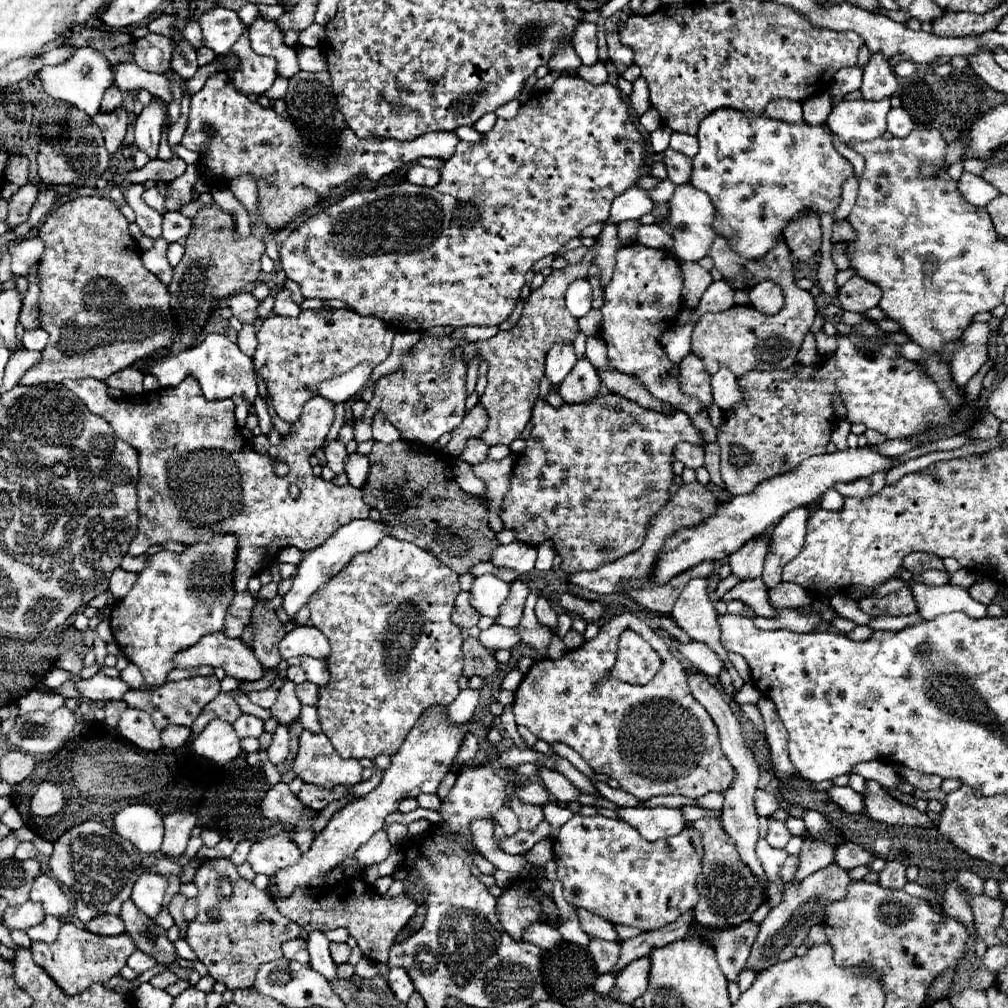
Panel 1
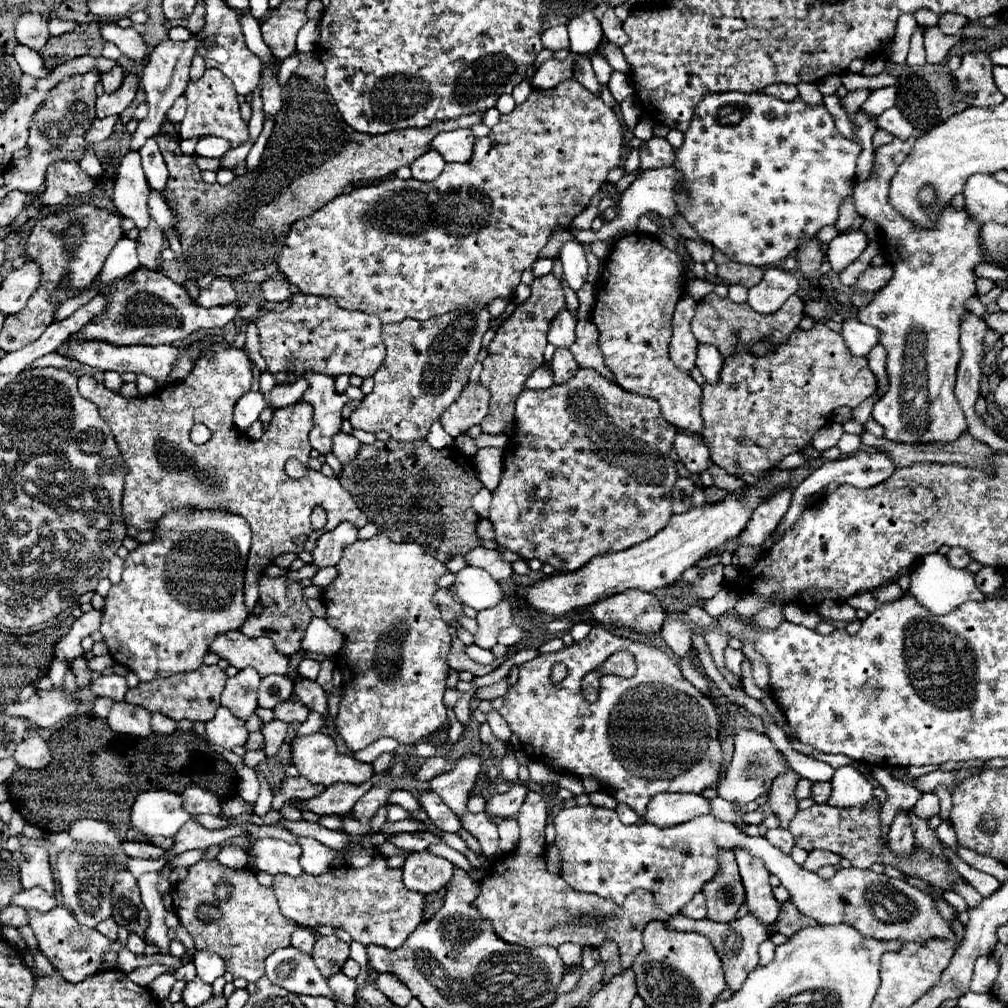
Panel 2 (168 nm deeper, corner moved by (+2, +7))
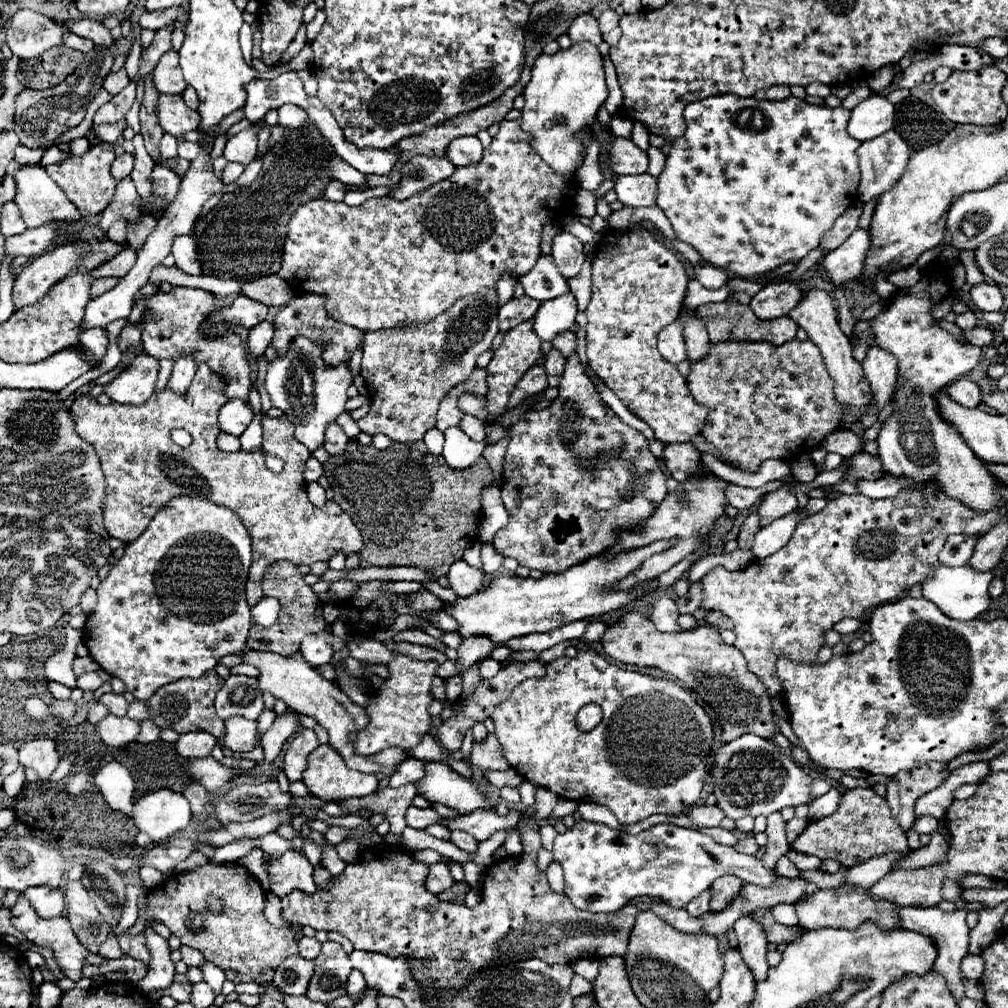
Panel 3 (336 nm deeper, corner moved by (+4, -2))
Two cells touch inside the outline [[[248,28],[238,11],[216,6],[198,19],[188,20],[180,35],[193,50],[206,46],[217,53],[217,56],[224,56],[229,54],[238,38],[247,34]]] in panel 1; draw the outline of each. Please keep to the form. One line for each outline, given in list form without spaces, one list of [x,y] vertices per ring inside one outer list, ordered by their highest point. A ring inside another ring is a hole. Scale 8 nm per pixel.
[[[216,6],[196,19],[202,28],[204,46],[217,53],[229,54],[238,38],[247,34],[249,26],[244,24],[238,11]]]
[[[192,18],[188,20],[185,26],[182,27],[180,35],[188,42],[193,50],[199,50],[201,47],[205,47],[202,28],[200,28],[200,24],[198,24],[196,19]]]

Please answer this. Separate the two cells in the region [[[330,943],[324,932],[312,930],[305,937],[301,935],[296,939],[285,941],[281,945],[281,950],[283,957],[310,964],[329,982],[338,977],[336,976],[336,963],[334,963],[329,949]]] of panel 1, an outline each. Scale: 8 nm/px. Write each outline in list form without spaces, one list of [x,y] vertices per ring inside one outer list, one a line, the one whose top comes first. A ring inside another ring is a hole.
[[[312,930],[305,937],[311,967],[324,976],[328,982],[337,979],[336,963],[334,963],[329,949],[331,942],[328,941],[324,932]]]
[[[304,935],[296,939],[291,939],[290,941],[285,941],[284,944],[281,945],[281,950],[283,951],[283,957],[309,964],[309,952]]]

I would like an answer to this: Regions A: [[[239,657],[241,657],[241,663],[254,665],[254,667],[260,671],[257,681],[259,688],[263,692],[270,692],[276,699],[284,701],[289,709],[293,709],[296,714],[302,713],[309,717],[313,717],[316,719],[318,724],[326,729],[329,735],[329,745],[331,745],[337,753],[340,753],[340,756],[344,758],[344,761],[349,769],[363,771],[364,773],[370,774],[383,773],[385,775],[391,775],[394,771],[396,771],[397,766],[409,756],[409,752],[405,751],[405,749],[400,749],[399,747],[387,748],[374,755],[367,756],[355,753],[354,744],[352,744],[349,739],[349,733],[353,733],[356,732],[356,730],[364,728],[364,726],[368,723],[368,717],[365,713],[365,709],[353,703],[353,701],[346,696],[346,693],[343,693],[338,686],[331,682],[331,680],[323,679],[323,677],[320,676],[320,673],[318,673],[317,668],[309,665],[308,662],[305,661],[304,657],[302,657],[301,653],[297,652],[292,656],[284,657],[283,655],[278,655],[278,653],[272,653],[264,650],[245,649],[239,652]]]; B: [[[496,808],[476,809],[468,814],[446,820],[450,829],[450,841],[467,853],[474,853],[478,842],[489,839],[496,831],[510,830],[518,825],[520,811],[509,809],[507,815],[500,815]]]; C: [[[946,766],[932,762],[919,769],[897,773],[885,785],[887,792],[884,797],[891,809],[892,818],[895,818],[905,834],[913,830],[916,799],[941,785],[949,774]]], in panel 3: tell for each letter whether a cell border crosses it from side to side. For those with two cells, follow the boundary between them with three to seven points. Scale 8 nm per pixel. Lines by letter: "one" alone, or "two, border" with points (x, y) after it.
A: one
B: two, border (451, 830), (459, 829), (465, 831), (478, 841)
C: one

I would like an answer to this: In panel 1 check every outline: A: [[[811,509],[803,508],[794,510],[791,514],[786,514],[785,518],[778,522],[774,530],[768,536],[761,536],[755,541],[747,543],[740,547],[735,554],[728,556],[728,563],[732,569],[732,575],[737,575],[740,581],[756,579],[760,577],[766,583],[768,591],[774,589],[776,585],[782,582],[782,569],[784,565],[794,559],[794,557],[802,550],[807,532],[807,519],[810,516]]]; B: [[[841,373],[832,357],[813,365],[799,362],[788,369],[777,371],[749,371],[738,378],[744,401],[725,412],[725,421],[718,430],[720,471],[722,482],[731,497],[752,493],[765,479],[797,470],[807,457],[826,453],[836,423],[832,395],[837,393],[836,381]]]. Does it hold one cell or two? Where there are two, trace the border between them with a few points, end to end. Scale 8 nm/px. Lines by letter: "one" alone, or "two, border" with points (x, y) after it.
A: two, border (768, 536), (768, 551), (763, 561), (761, 575)
B: one

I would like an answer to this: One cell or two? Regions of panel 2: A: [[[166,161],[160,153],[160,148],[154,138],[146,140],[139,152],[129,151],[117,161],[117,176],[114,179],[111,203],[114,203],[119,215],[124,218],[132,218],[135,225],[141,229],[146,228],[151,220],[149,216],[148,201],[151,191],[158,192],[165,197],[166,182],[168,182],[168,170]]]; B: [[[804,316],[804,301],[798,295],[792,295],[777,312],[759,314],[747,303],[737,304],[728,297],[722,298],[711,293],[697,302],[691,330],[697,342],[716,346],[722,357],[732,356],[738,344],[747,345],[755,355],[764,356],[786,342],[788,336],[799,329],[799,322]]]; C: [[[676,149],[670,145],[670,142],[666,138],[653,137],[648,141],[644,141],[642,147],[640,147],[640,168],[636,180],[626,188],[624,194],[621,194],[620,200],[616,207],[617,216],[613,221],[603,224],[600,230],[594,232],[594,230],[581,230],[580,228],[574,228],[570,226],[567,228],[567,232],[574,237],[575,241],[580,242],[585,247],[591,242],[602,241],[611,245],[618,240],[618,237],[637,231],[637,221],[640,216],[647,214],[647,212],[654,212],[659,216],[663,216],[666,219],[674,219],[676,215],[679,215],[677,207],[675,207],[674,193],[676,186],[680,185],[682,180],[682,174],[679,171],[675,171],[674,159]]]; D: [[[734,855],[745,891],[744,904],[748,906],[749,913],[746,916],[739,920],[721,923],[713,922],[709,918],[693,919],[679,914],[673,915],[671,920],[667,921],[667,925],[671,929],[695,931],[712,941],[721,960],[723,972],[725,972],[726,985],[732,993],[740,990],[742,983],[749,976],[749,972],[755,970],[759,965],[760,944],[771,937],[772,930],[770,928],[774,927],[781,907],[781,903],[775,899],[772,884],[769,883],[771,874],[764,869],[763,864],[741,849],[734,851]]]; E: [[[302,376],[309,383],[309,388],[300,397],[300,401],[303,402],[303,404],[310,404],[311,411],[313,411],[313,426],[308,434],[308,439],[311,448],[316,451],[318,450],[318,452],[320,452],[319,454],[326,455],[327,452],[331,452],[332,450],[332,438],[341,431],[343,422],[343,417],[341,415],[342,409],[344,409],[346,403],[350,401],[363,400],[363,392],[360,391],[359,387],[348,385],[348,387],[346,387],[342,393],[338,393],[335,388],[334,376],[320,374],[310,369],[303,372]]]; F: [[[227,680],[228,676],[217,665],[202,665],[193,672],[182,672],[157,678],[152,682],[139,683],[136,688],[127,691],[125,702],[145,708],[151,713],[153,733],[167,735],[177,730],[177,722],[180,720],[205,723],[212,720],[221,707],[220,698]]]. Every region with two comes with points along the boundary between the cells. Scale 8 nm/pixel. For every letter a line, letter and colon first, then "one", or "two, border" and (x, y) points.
A: two, border (139, 152), (138, 155), (143, 174), (151, 190)
B: one
C: two, border (672, 166), (655, 167), (639, 169)
D: two, border (748, 914), (751, 914), (760, 924), (769, 929)
E: one
F: two, border (151, 713), (158, 711), (176, 723)

